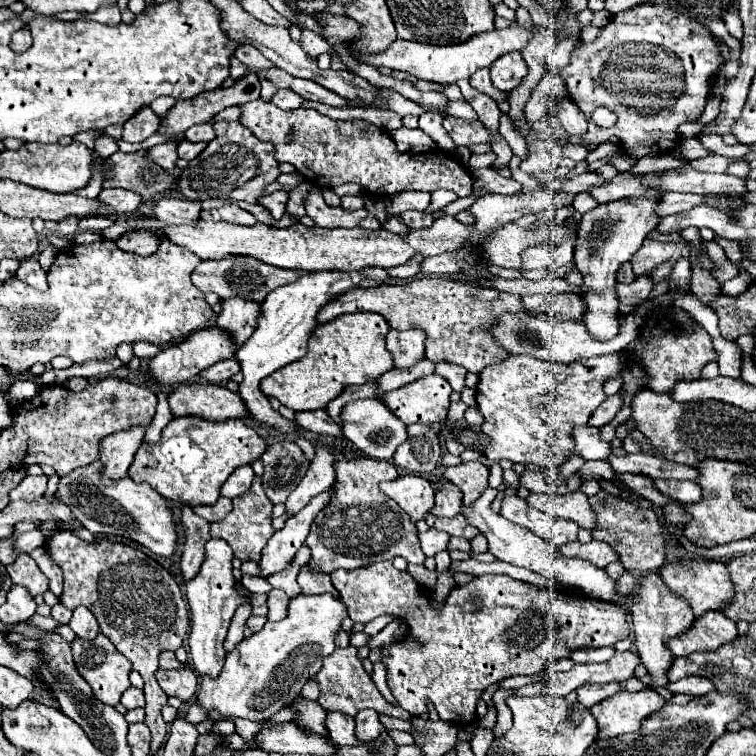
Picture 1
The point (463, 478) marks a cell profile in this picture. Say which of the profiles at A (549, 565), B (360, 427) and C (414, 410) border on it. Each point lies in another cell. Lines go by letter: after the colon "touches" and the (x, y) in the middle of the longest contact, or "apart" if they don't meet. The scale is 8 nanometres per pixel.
A: touches (476, 498)
B: apart
C: apart

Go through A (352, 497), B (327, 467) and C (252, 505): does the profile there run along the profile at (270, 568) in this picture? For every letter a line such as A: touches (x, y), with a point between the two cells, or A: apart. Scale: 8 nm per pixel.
A: touches (315, 516)
B: touches (308, 502)
C: touches (265, 545)

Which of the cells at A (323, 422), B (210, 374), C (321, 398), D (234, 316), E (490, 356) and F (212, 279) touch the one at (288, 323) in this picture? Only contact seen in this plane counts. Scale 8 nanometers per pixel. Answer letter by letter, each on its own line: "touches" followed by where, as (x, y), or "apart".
A: touches (299, 424)
B: touches (238, 363)
C: touches (286, 364)
D: touches (256, 326)
E: touches (330, 300)
F: touches (282, 286)

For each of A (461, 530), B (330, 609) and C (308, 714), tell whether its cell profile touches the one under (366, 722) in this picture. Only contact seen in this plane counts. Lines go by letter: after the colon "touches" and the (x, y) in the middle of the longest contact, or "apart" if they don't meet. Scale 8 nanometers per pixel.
A: apart
B: apart
C: apart

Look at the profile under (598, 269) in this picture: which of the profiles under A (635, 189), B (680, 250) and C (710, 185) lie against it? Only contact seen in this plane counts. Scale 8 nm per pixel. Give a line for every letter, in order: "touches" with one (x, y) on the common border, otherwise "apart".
A: touches (625, 198)
B: touches (638, 250)
C: touches (655, 188)

